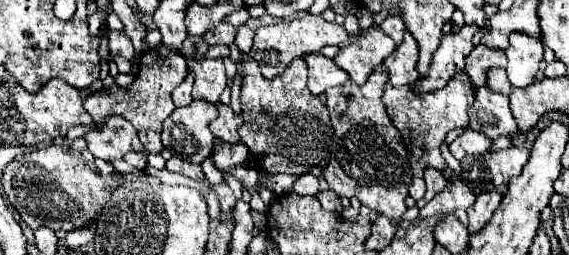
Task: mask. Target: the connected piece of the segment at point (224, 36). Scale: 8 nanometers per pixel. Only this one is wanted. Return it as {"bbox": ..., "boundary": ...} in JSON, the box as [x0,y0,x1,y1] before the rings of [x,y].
{"bbox":[204,22,236,46],"boundary":[[[222,22],[216,32],[208,32],[204,36],[204,40],[210,46],[214,46],[214,44],[226,44],[226,46],[230,46],[234,42],[234,38],[236,38],[236,28],[232,24],[226,24],[226,22]]]}

